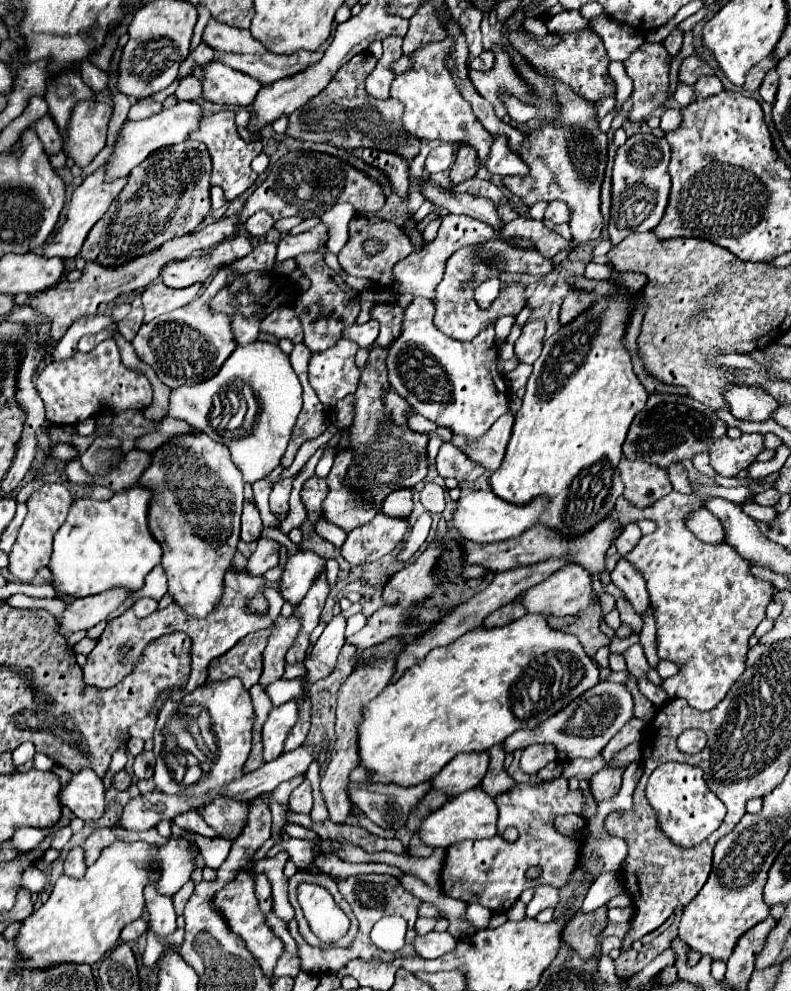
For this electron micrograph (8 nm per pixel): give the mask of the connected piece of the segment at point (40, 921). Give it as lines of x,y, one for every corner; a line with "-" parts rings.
169,837
167,845
163,845
163,847
155,847
155,845
149,845
143,841
137,841
137,843
117,841
111,847
103,849
101,857
87,869
83,879
71,879
67,875
59,877
47,903
43,903
35,913
31,913
21,923
21,929
17,931
17,935
13,937
19,957
23,961
29,961
29,963
21,963
19,969
49,969
49,965
61,965
61,963
85,963
85,965
97,963
107,951
111,951
115,947
121,929
127,923
141,917
141,913
145,909
143,887
149,883
149,873
151,873
149,867
157,867
161,873
161,877
157,881
159,893
175,895
189,881
189,877
195,869
193,859
197,857
197,853
199,853
197,845
183,837

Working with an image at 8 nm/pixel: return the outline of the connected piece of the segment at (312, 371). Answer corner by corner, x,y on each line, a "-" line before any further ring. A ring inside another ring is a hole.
341,339
323,353
313,353
309,361
309,383
327,411
339,399
357,389
359,369
355,365
357,345
351,339

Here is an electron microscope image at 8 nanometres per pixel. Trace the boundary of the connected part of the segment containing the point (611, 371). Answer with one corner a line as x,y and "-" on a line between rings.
629,295
603,297
589,311
581,313
569,325
563,325
545,341
543,351
533,365
523,405
515,415
507,453
499,469
489,477
491,491
507,503
527,505
537,497
545,497
549,505
539,517
539,523
565,539
577,539
589,533
613,511
615,501
625,489
617,469
617,463
623,457
621,447
631,421
645,407
649,395
641,383
633,383
637,379
633,377
631,357
623,347
631,301

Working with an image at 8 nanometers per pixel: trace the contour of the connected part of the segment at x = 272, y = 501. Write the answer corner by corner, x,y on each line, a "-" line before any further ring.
287,477
283,481
279,481
271,495
269,495
269,507
271,513
275,515
280,521
284,520
289,513
289,497
292,490
292,483
295,477

